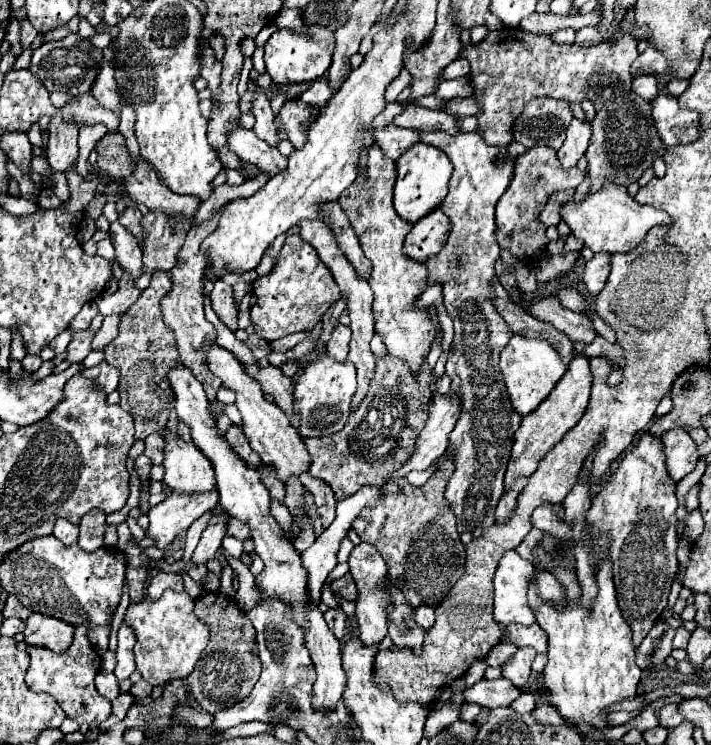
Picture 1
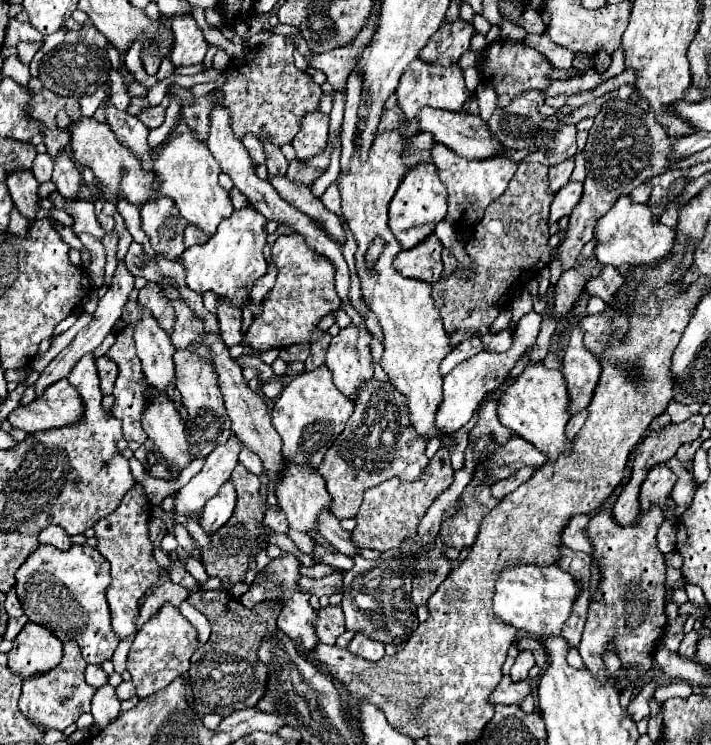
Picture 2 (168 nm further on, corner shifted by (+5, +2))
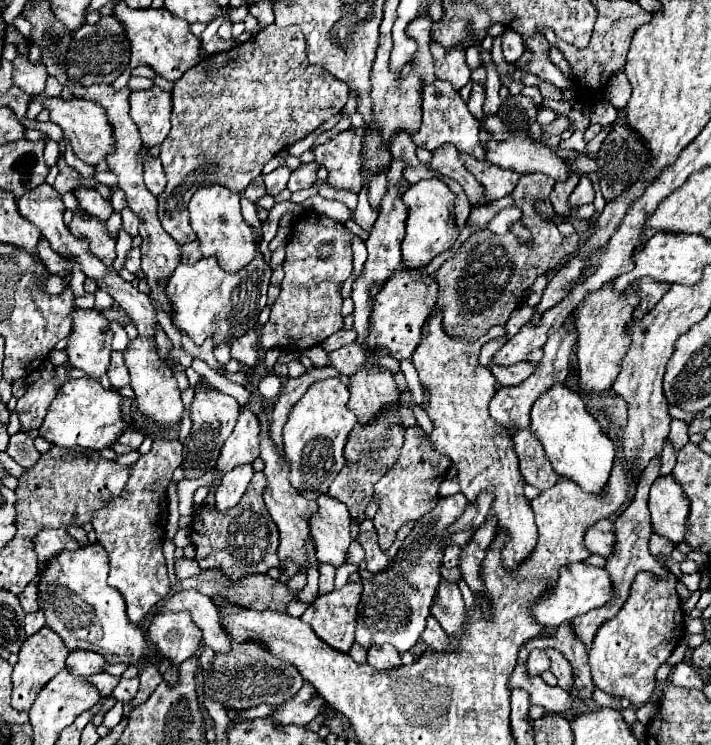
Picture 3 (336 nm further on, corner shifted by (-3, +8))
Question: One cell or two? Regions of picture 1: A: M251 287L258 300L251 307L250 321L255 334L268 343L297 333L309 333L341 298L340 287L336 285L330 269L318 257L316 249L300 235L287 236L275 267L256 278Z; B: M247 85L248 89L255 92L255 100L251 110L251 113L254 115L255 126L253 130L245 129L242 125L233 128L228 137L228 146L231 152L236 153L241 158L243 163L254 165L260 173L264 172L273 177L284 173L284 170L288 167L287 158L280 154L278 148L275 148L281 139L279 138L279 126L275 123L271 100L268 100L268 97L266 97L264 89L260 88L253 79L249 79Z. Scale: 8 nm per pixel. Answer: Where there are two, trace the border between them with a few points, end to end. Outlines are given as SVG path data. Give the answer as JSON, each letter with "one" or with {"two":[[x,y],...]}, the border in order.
{"A":"one","B":{"two":[[253,130],[258,137],[274,147]]}}

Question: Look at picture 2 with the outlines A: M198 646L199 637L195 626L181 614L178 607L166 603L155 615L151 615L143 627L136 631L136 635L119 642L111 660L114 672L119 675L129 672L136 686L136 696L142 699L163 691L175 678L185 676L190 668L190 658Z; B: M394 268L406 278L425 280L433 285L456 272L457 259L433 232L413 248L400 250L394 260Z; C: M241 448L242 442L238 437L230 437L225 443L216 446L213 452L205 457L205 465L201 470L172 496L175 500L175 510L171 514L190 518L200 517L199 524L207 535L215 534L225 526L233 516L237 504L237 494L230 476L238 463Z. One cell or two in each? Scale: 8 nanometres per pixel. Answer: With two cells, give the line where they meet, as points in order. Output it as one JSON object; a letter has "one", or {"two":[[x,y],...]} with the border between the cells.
{"A":{"two":[[134,635],[126,656],[126,670]]},"B":{"two":[[443,247],[441,251],[442,269],[439,275],[440,278]]},"C":{"two":[[229,480],[204,504],[199,514],[200,516]]}}

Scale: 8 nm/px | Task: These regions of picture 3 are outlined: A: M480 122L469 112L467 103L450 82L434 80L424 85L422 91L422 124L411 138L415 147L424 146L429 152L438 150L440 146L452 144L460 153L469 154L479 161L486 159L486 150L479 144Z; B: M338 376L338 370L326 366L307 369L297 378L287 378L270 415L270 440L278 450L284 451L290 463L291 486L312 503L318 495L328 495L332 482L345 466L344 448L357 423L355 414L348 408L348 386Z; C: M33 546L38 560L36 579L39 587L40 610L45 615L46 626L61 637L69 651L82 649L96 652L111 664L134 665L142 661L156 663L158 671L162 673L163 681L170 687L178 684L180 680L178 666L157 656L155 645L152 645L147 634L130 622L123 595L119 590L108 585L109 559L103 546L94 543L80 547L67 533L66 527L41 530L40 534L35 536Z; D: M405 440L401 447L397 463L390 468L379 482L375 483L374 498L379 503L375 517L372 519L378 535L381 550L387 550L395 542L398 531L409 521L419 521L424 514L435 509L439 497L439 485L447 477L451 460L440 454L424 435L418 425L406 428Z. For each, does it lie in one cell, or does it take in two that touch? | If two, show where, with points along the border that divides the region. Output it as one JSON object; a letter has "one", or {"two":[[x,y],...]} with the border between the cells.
{"A":"one","B":{"two":[[337,377],[329,376],[315,381],[291,407],[281,432],[284,450]]},"C":{"two":[[80,547],[74,550],[63,549],[46,565],[38,580]]},"D":"one"}

